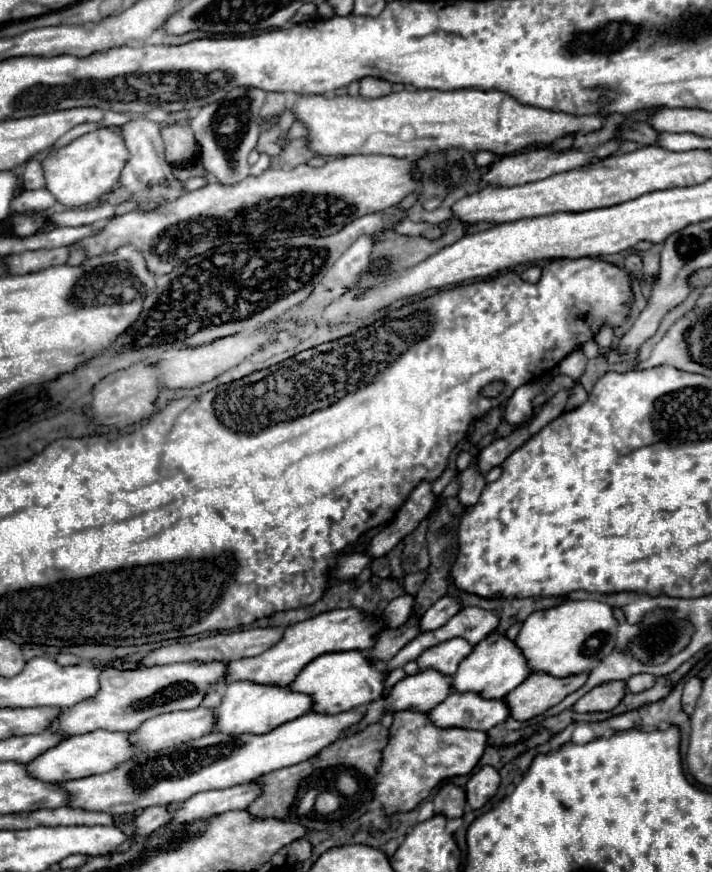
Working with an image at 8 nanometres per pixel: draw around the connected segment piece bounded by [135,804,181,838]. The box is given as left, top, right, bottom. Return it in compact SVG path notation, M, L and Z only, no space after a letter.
M169 804L169 806L151 806L149 810L143 810L135 818L135 834L145 838L145 836L157 832L161 826L169 824L169 820L173 818L173 812L179 808L181 808L181 804Z

